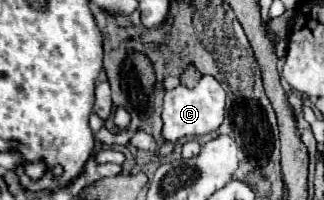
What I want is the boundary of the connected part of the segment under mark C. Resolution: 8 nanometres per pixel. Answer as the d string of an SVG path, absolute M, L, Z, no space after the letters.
M206 75L200 79L200 83L194 89L188 89L184 85L178 85L174 89L170 89L164 95L164 139L168 141L176 141L182 137L194 137L194 135L206 135L214 129L218 129L218 125L224 119L224 105L226 105L226 93L222 89L222 85Z

